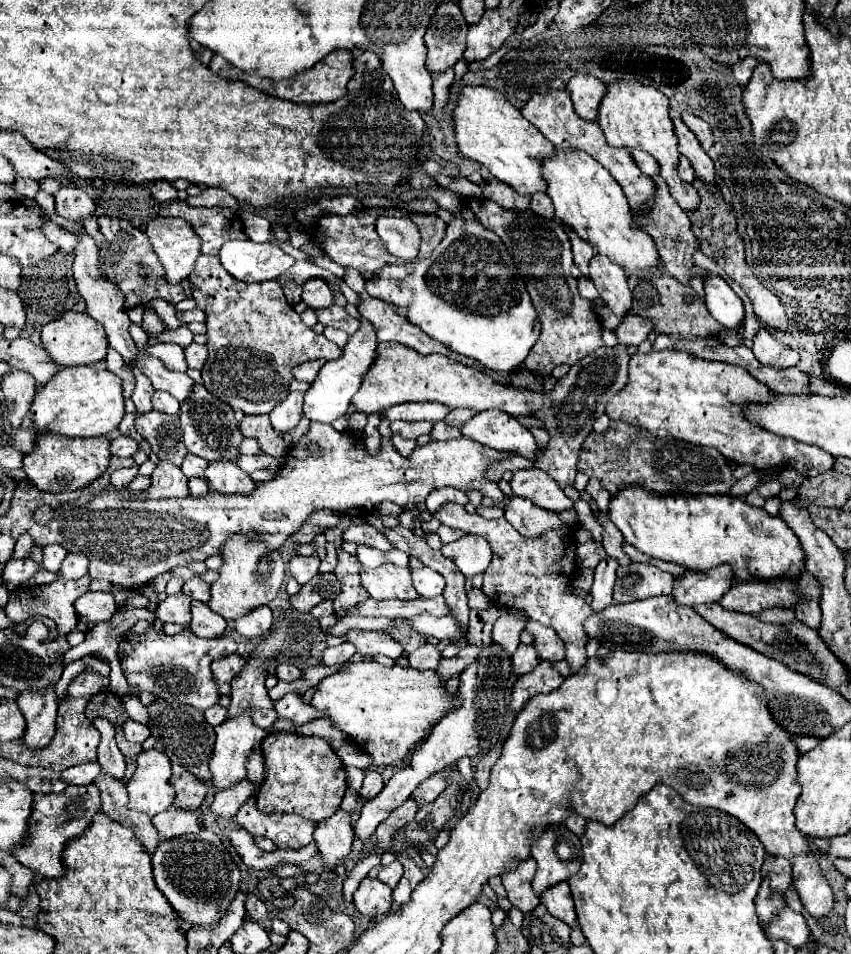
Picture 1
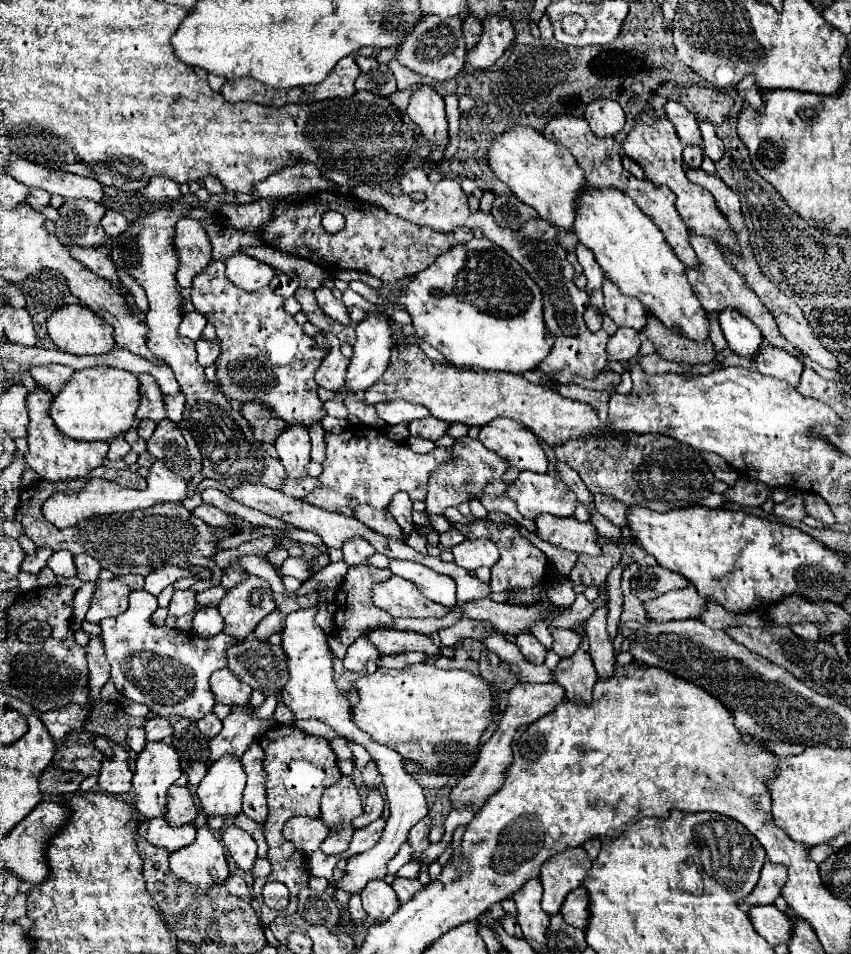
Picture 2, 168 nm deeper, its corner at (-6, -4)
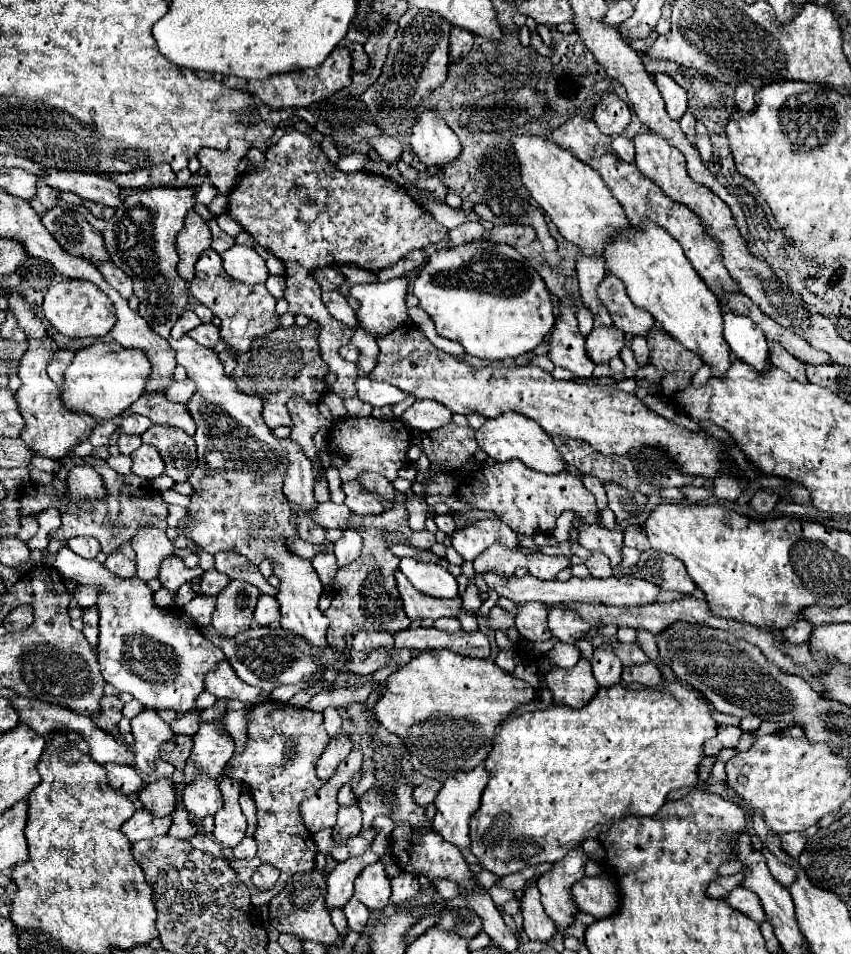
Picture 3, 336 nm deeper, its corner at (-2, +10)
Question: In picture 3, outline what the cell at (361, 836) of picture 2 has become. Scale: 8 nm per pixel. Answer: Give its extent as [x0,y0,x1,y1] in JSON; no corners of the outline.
[346,828,374,854]

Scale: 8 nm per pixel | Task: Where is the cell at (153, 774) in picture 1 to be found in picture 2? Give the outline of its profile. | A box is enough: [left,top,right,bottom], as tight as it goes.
[132,742,182,818]

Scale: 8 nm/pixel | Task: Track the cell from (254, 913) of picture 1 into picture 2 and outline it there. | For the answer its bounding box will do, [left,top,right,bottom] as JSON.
[224,874,252,902]

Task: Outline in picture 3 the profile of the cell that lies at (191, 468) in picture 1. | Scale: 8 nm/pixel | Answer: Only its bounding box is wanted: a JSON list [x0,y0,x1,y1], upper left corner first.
[132,392,196,435]

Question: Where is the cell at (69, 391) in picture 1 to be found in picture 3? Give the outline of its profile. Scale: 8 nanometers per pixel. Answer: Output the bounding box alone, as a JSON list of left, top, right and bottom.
[62,342,150,420]

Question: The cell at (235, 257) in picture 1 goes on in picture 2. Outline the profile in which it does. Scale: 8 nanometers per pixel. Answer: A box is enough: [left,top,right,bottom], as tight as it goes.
[226,252,276,292]

